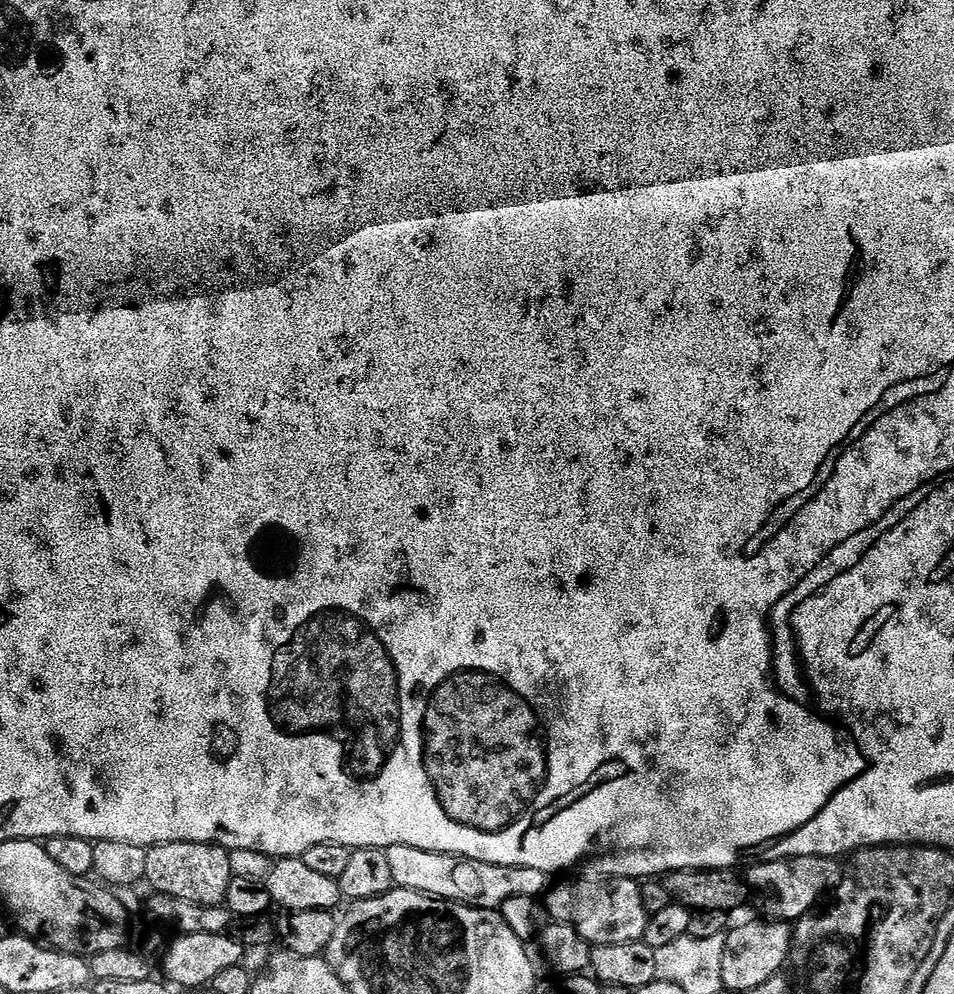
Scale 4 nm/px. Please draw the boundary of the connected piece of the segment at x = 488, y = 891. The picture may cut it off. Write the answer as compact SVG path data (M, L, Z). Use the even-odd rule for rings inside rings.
M394 846L387 849L390 868L394 870L394 885L424 892L438 900L470 904L474 908L499 909L510 898L545 895L549 887L549 873L530 866L498 866L468 856L451 856L445 852L418 850L414 846Z

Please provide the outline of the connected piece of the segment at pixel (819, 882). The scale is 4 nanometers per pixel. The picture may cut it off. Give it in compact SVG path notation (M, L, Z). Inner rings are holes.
M794 856L790 860L765 860L751 865L746 873L746 883L754 896L764 903L763 915L767 919L797 922L824 895L831 893L840 884L839 859L831 856Z

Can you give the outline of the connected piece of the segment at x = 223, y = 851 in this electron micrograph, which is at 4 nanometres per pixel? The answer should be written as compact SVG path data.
M170 842L155 844L148 849L144 880L152 883L151 891L173 896L186 902L204 905L223 905L228 899L228 887L232 881L229 849L218 844L198 842Z

